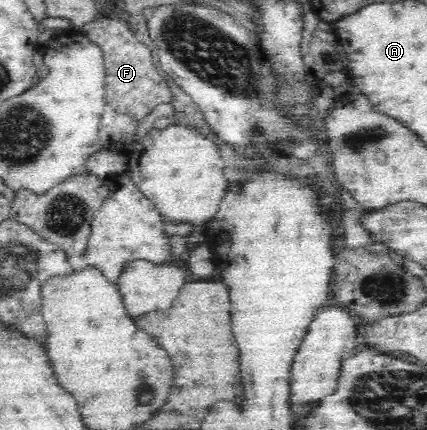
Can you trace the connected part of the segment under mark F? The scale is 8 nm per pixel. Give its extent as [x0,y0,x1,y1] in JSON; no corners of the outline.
[82,17,174,124]

